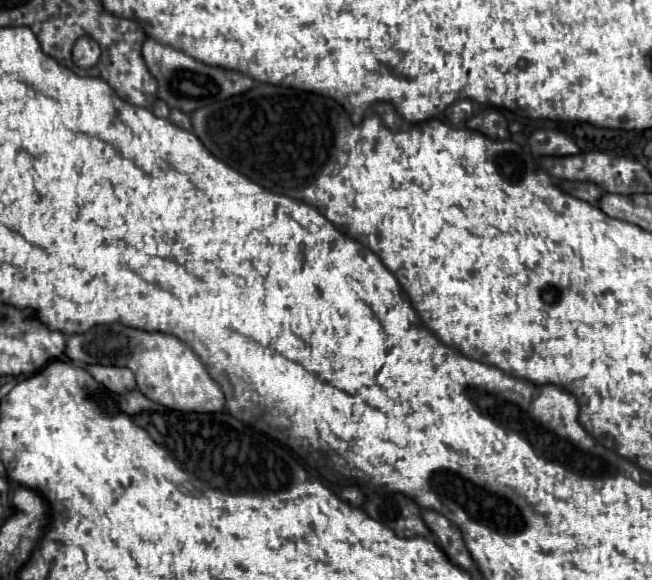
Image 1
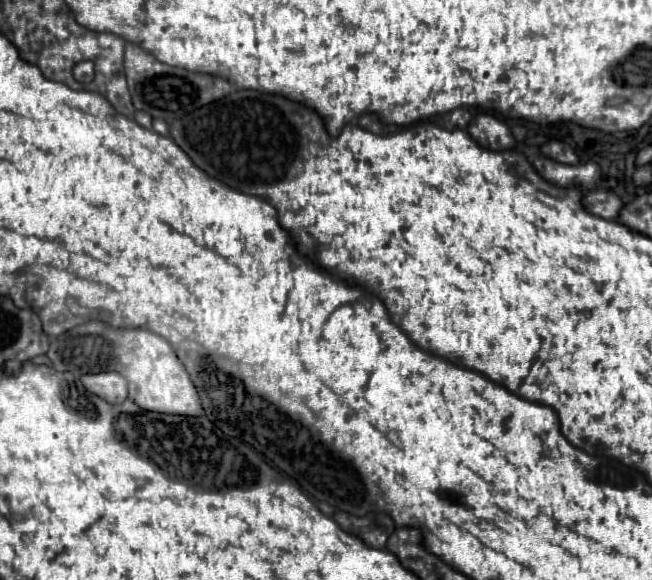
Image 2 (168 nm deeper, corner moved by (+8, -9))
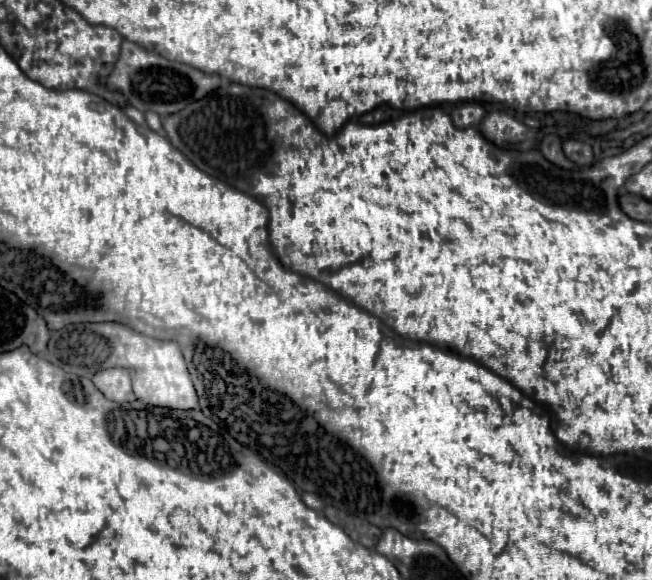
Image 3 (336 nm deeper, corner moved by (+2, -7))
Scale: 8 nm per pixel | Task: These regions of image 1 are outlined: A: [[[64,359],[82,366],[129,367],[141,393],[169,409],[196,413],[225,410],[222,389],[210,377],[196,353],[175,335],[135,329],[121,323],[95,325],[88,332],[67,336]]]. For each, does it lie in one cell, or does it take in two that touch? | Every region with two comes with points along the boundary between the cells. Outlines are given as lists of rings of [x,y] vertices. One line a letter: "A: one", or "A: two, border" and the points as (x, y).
A: one

